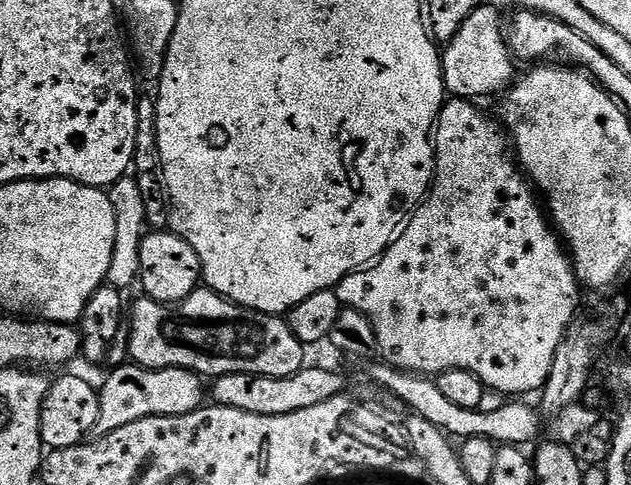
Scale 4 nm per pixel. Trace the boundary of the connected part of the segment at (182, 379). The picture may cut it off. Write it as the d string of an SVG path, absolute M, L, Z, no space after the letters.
M128 364L116 366L110 373L99 390L99 415L97 424L93 424L91 429L92 439L103 438L109 432L117 432L117 428L125 428L125 424L133 424L133 420L188 414L200 409L205 402L204 379L191 370L146 370L144 366Z

